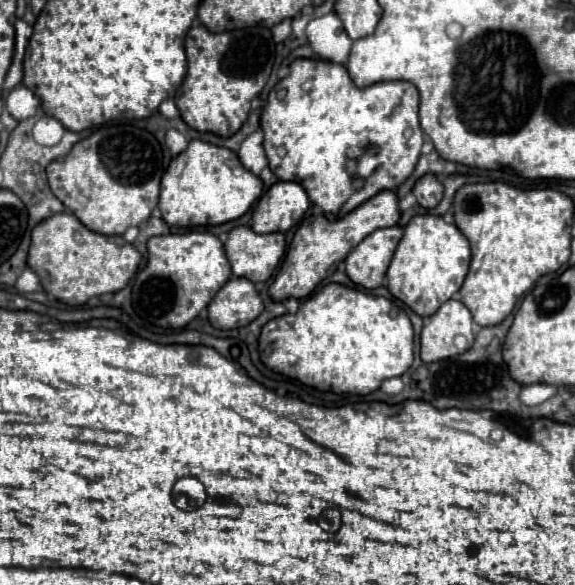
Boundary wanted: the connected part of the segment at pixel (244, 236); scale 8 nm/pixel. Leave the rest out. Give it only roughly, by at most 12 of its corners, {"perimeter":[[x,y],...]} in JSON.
{"perimeter":[[236,226],[224,244],[232,274],[266,282],[286,238]]}

